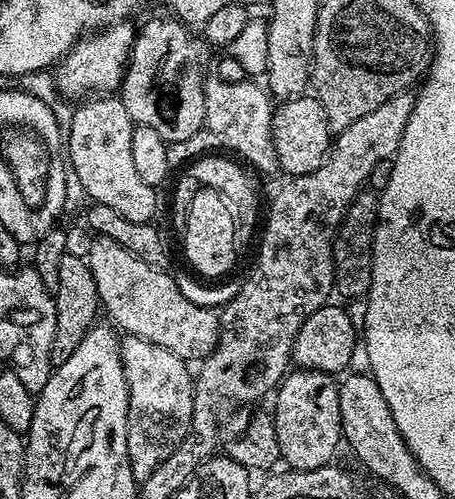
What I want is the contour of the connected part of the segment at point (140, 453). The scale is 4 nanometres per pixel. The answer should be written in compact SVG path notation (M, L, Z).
M123 336L120 352L128 387L128 459L135 482L140 483L148 479L188 435L194 418L194 377L183 358L139 337Z

